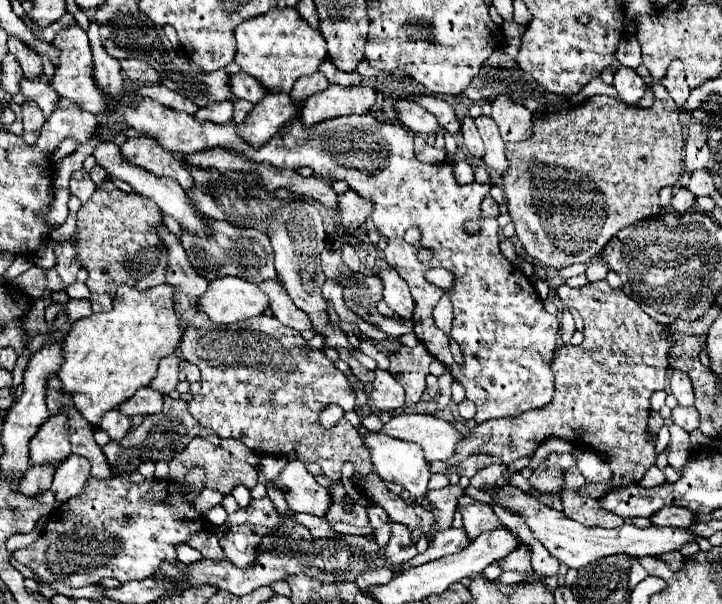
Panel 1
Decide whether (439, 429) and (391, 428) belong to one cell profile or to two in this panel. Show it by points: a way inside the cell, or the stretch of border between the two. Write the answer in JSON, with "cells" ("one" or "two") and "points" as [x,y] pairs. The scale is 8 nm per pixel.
{"cells":"one","points":[[415,422]]}

